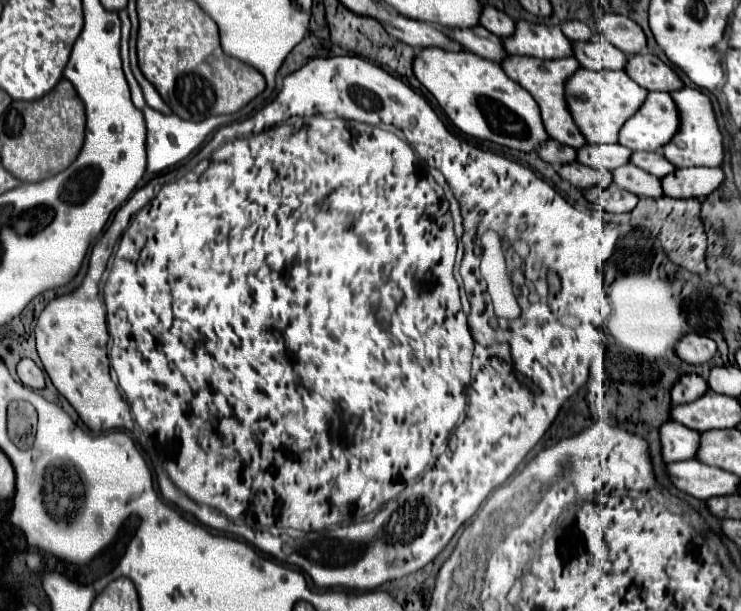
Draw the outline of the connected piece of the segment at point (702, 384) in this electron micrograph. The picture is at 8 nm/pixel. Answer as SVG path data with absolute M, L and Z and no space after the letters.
M686 374L686 376L682 376L674 384L674 388L672 388L672 402L676 406L688 404L688 402L698 400L706 392L708 392L708 382L702 376L698 376L698 374Z

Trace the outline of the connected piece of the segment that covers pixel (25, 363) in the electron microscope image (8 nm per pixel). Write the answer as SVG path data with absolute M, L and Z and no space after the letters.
M24 358L18 364L18 376L24 386L30 386L30 388L44 388L46 386L44 372L30 358Z

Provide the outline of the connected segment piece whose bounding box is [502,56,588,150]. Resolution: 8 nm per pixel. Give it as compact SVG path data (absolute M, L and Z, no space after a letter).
M510 56L510 58L506 58L506 62L502 62L502 70L514 82L518 82L522 88L526 88L532 94L532 98L538 102L546 132L556 142L562 142L562 144L572 146L576 150L580 150L582 146L586 146L588 140L582 136L582 132L574 124L574 118L572 118L572 114L568 110L568 104L566 104L564 86L568 82L570 74L574 74L574 70L578 70L578 68L580 68L580 62L574 60L574 56L572 58L560 58L558 62L542 62L538 58L518 58L518 56Z

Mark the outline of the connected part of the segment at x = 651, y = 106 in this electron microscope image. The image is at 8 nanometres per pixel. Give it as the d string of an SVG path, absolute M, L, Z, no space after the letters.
M650 92L642 110L622 126L620 144L630 150L656 152L666 146L680 128L678 108L668 92Z

